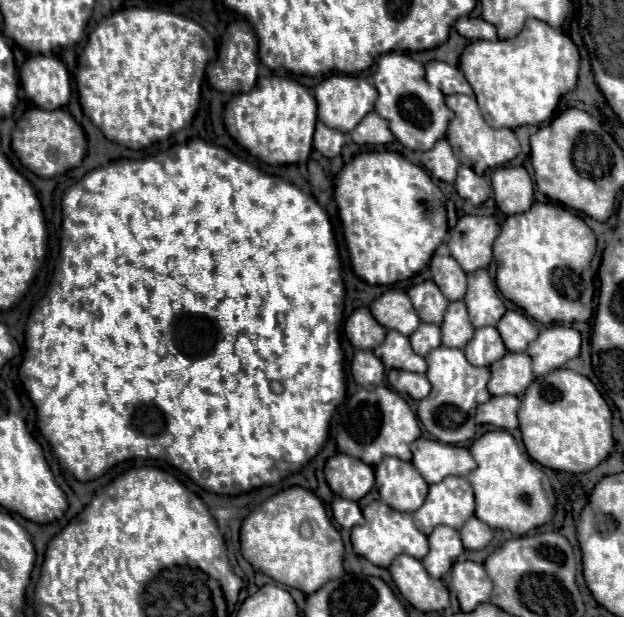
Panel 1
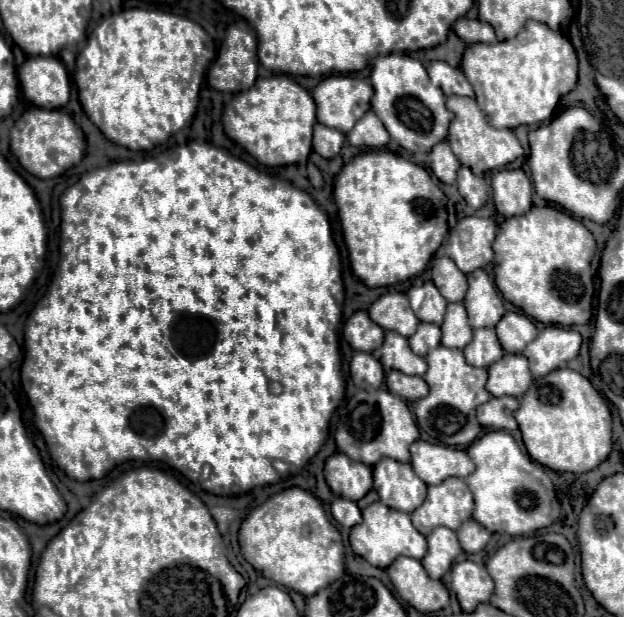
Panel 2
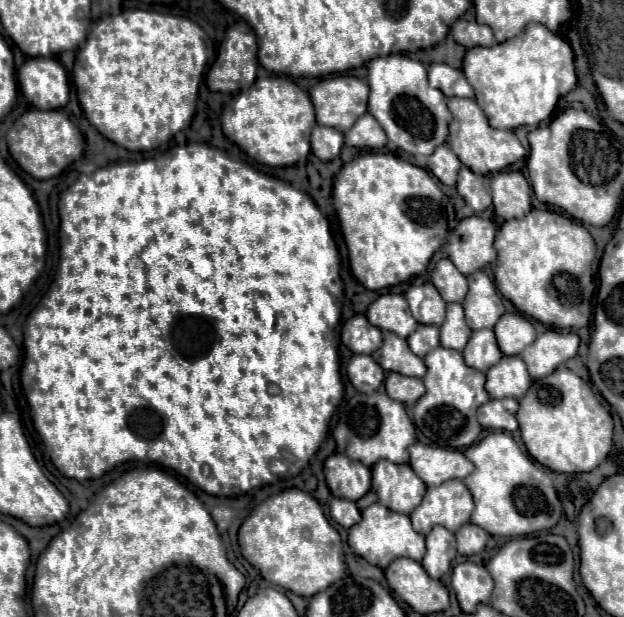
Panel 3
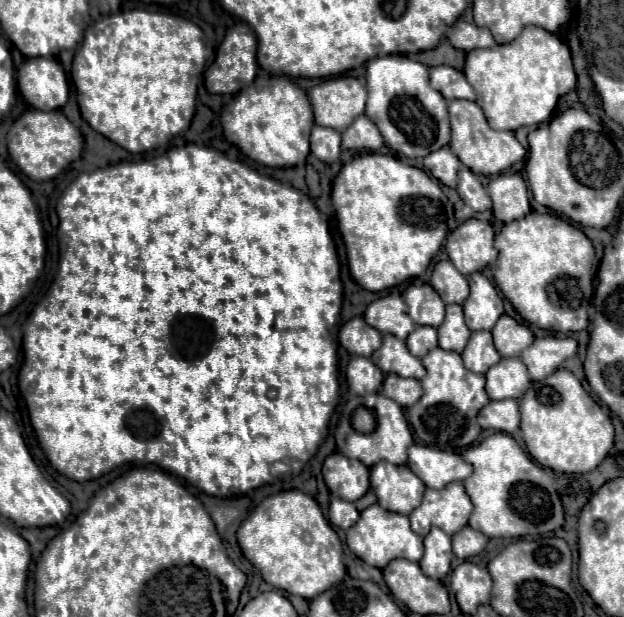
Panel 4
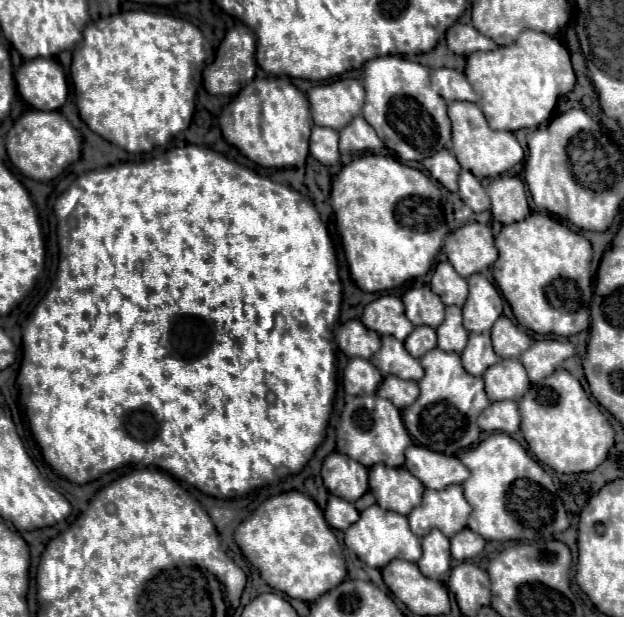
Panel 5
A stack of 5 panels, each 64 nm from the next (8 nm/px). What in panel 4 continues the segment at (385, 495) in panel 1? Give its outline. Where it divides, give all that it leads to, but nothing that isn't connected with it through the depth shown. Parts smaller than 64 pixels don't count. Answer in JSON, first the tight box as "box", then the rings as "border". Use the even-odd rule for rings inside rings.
{"box":[370,462,424,514],"border":[[[378,462],[370,468],[370,486],[382,508],[398,514],[410,514],[422,500],[424,482],[408,468]]]}

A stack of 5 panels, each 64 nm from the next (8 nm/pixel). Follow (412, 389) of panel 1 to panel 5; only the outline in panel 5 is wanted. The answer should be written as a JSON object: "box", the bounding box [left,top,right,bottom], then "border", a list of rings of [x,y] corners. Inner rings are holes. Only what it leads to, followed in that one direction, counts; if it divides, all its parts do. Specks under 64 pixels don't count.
{"box":[378,376,420,408],"border":[[[386,376],[378,388],[378,396],[396,404],[396,408],[406,408],[416,400],[420,388],[414,380],[402,380],[396,376]]]}

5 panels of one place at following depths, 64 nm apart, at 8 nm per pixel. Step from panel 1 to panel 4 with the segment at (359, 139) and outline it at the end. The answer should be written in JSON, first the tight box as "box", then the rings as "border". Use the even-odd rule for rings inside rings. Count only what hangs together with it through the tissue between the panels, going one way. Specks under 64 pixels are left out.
{"box":[342,116,384,150],"border":[[[358,116],[344,132],[342,132],[342,148],[346,150],[378,150],[384,146],[384,140],[378,128],[366,118]]]}

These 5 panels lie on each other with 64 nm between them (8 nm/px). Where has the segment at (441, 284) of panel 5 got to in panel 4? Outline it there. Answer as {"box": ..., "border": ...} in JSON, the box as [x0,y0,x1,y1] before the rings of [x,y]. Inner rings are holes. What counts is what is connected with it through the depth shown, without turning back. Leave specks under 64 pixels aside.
{"box":[430,260,468,304],"border":[[[442,260],[434,266],[430,284],[444,304],[462,304],[468,298],[468,280],[454,268],[450,260]]]}

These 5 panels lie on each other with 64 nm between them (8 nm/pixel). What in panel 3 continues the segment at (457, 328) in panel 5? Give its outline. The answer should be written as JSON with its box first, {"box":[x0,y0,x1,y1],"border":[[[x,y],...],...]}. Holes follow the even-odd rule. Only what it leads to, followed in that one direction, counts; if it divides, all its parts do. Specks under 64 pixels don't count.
{"box":[440,304,472,350],"border":[[[448,304],[446,320],[440,326],[440,346],[452,348],[452,350],[462,350],[464,344],[468,342],[470,334],[472,334],[472,330],[468,328],[468,324],[464,320],[462,304]]]}

